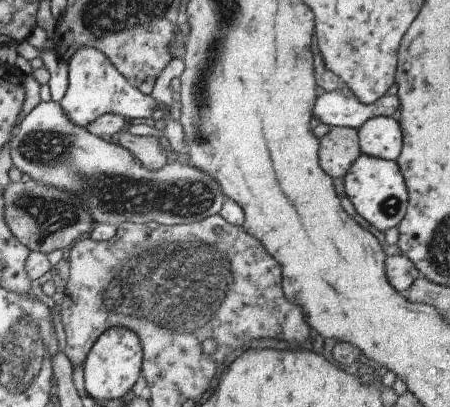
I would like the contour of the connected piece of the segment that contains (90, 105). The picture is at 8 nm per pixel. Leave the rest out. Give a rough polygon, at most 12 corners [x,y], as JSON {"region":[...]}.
{"region":[[99,49],[67,59],[59,101],[78,127],[104,114],[130,122],[162,109]]}

